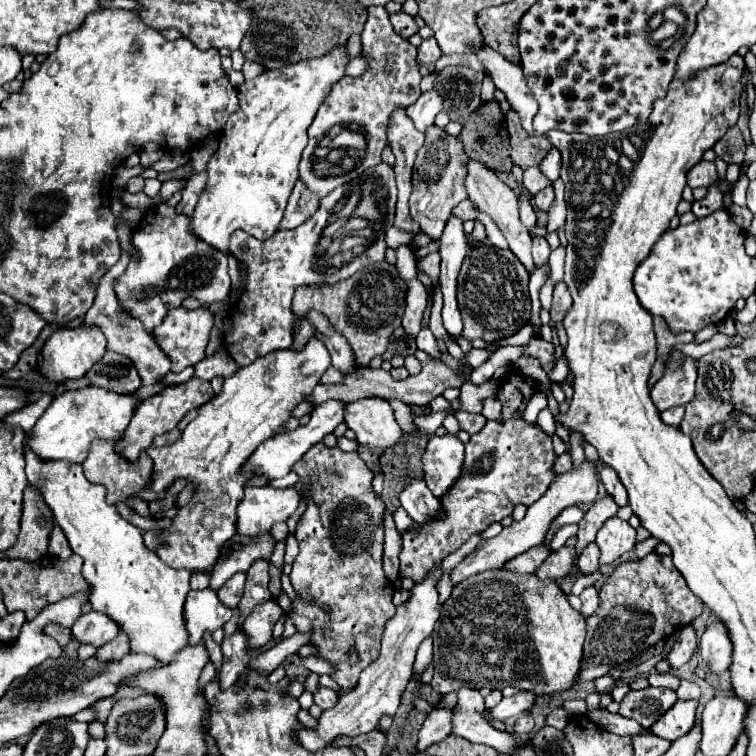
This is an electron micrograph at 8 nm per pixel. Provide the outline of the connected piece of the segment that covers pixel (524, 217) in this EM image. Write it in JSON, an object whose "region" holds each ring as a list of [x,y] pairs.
{"region":[[[524,190],[524,194],[522,194],[522,198],[520,198],[520,220],[522,220],[522,224],[524,226],[536,226],[536,214],[534,214],[534,210],[532,210],[532,206],[530,206],[530,194]]]}

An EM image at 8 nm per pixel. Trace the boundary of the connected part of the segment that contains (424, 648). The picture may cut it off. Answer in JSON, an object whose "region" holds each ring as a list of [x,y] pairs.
{"region":[[[432,638],[424,640],[418,648],[418,656],[416,656],[416,662],[414,662],[414,680],[420,682],[424,670],[430,666],[432,662]]]}

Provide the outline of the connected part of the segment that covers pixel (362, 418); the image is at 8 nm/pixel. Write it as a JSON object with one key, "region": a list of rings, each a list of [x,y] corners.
{"region":[[[362,398],[346,404],[344,424],[356,434],[358,442],[368,444],[378,456],[402,438],[394,412],[384,398]]]}

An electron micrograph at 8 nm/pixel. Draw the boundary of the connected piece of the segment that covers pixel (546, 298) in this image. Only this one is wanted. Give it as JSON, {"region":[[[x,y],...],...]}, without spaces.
{"region":[[[548,276],[546,282],[544,282],[542,288],[540,288],[540,304],[542,304],[542,308],[546,308],[546,310],[550,310],[550,306],[552,306],[552,290],[554,290],[554,282],[552,282],[550,276]]]}

